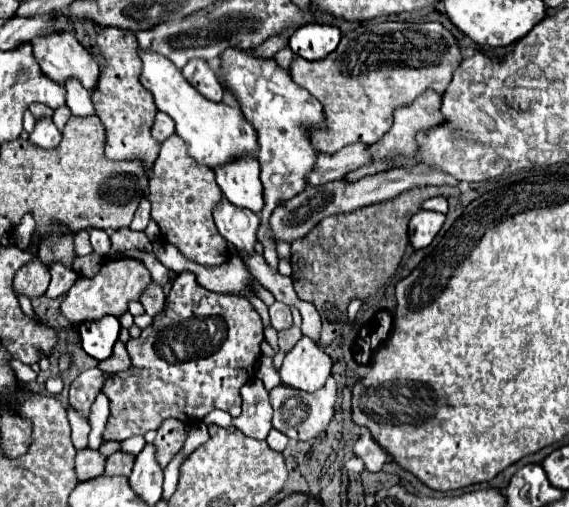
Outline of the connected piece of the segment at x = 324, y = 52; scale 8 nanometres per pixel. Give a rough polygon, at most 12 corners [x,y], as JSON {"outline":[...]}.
{"outline":[[307,23],[293,31],[295,55],[315,61],[337,49],[339,27]]}

